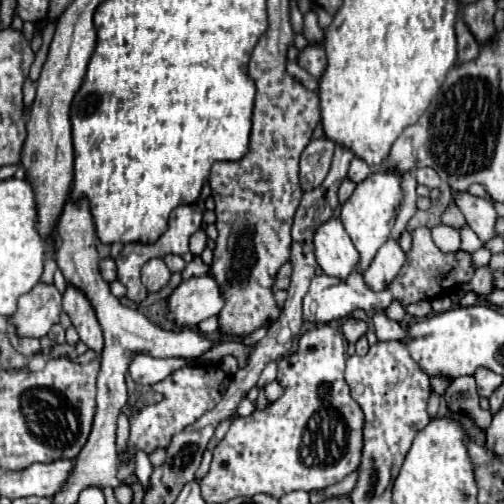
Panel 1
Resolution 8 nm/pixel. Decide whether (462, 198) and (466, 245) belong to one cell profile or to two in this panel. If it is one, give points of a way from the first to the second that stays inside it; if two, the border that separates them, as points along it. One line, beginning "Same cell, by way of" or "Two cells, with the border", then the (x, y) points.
Two cells, with the border (466, 225), (473, 229), (473, 231), (479, 236), (479, 239), (484, 244)

